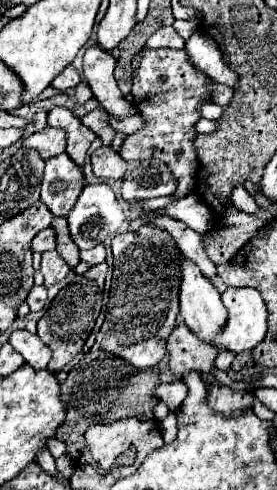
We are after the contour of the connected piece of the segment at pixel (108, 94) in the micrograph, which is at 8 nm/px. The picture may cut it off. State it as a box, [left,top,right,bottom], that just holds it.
[84,45,136,117]

